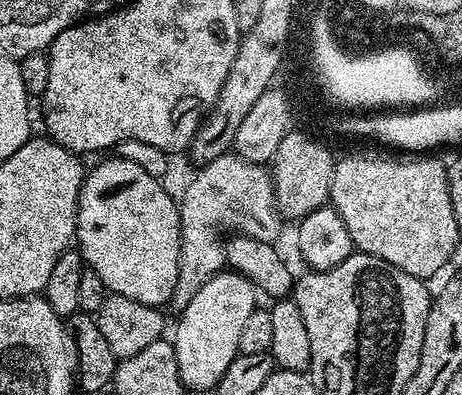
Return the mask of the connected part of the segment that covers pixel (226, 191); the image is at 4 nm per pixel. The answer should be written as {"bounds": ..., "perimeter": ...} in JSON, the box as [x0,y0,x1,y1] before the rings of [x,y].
{"bounds":[172,154,283,310],"perimeter":[[[222,154],[210,160],[190,180],[186,193],[180,196],[180,274],[172,301],[175,309],[181,310],[192,302],[196,290],[211,280],[217,272],[227,267],[224,237],[227,234],[241,234],[259,239],[260,242],[274,244],[282,232],[283,217],[274,203],[274,182],[271,173],[261,164],[254,164],[242,154]]]}

